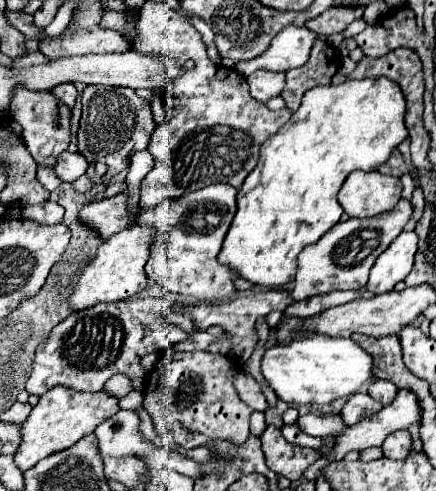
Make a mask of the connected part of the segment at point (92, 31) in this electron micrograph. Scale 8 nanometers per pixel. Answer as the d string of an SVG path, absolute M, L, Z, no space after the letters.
M82 1L76 9L80 15L72 21L74 31L58 39L46 39L40 43L40 51L48 59L58 59L64 55L86 55L86 53L122 53L132 47L124 35L112 29L98 27L102 5L98 1Z

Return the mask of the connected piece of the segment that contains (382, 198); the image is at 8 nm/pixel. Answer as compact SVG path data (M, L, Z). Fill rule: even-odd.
M352 171L342 185L340 205L350 217L374 217L390 211L402 195L402 183L380 171Z

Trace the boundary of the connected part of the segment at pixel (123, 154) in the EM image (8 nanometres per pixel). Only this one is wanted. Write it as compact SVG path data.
M88 85L82 93L82 119L78 131L78 151L90 161L102 161L108 165L106 175L102 177L102 185L108 187L112 177L116 177L122 169L130 165L130 157L136 151L142 151L150 143L150 135L156 129L152 119L150 103L136 95L134 89L128 87L102 87Z

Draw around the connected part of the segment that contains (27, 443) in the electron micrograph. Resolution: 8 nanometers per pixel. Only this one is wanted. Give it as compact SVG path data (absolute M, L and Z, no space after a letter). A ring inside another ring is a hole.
M58 385L50 389L46 395L40 397L38 405L32 409L28 419L22 423L22 443L18 451L14 453L14 463L20 471L26 471L34 467L40 459L58 453L82 437L90 435L96 425L100 425L104 419L112 417L118 411L118 397L106 393L106 391L74 391L70 387Z

